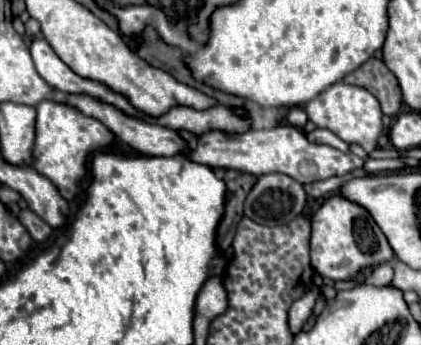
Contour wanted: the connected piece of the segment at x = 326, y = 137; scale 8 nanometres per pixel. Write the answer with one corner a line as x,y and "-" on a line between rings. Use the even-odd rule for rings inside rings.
315,128
311,132
305,132
305,136
309,138
309,142
317,142
317,144
327,144
327,146
333,146
341,152
349,152
349,144
345,144
339,136
335,136
331,130
323,130
323,128

